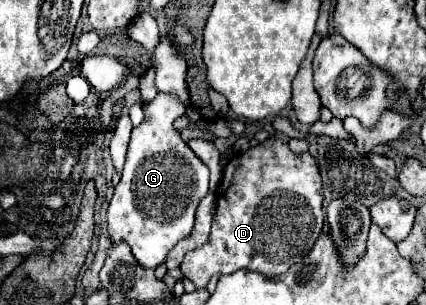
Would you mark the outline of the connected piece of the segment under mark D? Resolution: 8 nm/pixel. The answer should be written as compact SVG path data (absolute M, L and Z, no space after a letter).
M268 138L266 142L258 144L256 148L250 148L248 152L244 152L242 156L230 160L224 168L224 176L222 176L222 182L216 190L216 212L214 212L214 220L212 220L212 232L208 236L208 240L196 248L196 250L190 250L182 264L180 264L180 270L184 274L184 278L192 280L196 284L196 288L206 288L208 280L212 278L212 274L228 274L228 272L236 272L236 270L254 270L254 272L260 272L268 278L272 276L278 276L282 272L286 272L292 264L300 262L312 248L314 248L314 242L318 240L318 236L322 234L322 226L324 226L324 212L322 212L322 180L320 180L320 172L318 172L318 166L316 166L316 160L312 158L312 154L294 154L288 144L280 138Z

